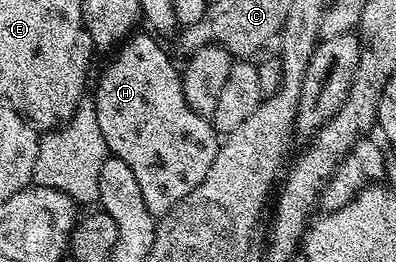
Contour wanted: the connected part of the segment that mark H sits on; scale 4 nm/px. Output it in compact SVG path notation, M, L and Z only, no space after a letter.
M151 34L139 35L128 36L114 49L112 56L115 57L104 66L99 81L96 84L94 81L93 99L97 123L101 126L101 134L105 134L108 153L133 170L137 186L141 186L141 198L145 198L145 206L149 206L152 216L162 218L165 213L176 208L193 189L201 186L205 174L209 174L209 166L213 166L213 158L221 140L208 117L198 116L189 110L180 69L177 64L175 68L170 54L158 44L160 41Z

